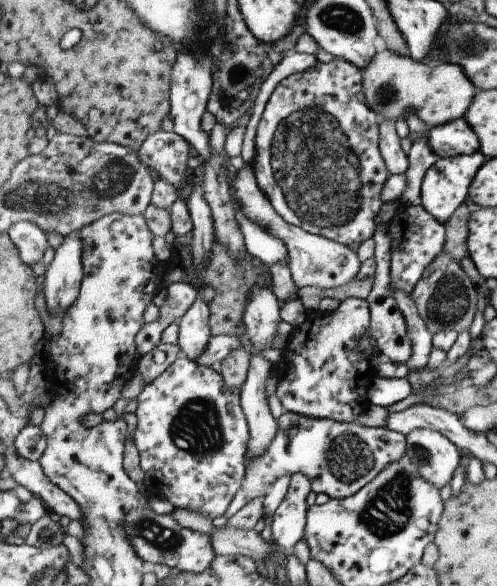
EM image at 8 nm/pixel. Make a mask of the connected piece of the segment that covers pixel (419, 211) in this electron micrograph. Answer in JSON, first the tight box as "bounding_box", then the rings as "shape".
{"bounding_box":[388,204,447,293],"shape":[[[423,204],[402,205],[397,213],[388,222],[391,240],[391,282],[403,293],[411,292],[416,288],[424,271],[444,252],[447,237],[447,226],[439,223]]]}

